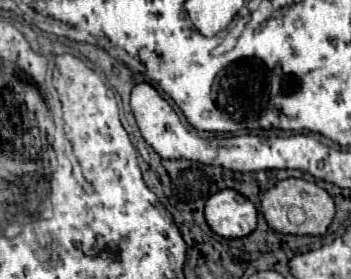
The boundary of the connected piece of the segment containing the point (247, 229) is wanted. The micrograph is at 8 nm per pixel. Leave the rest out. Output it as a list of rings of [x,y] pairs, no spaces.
[[[223,189],[207,199],[205,219],[217,235],[237,239],[249,235],[257,227],[257,209],[241,193]]]

